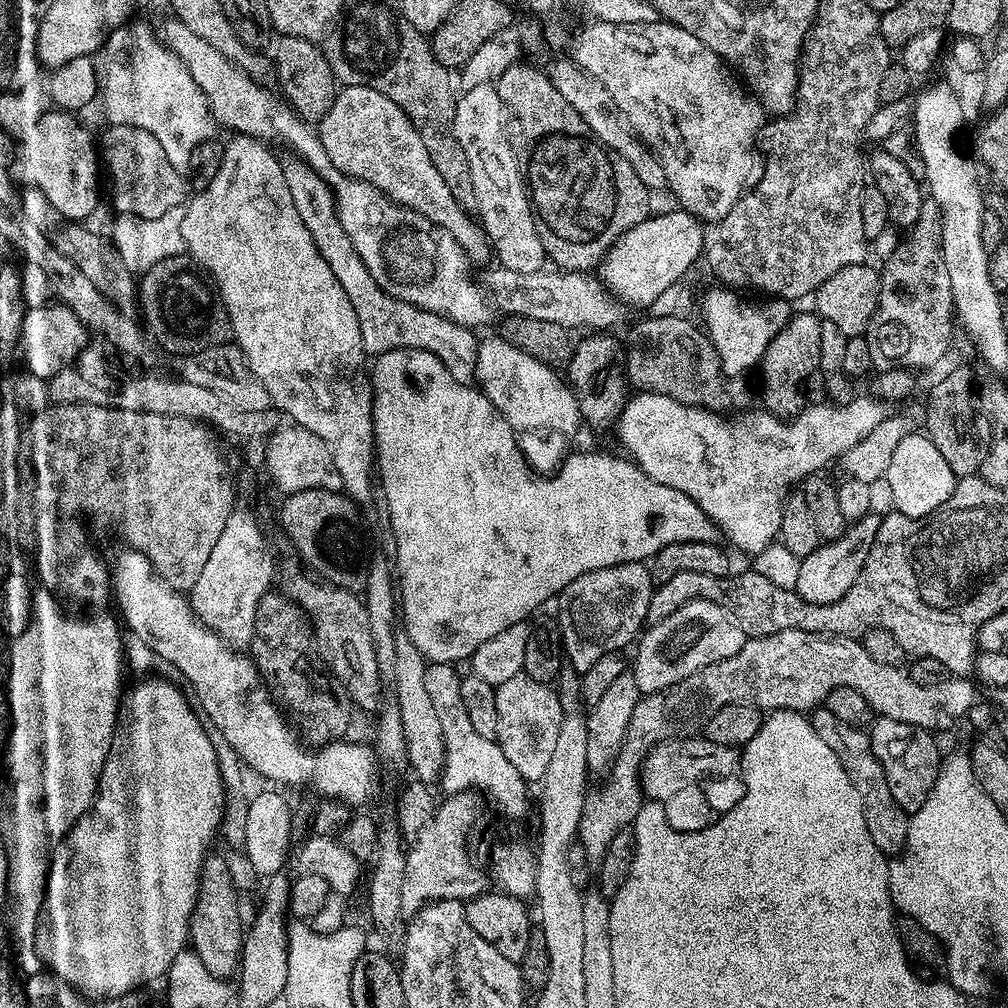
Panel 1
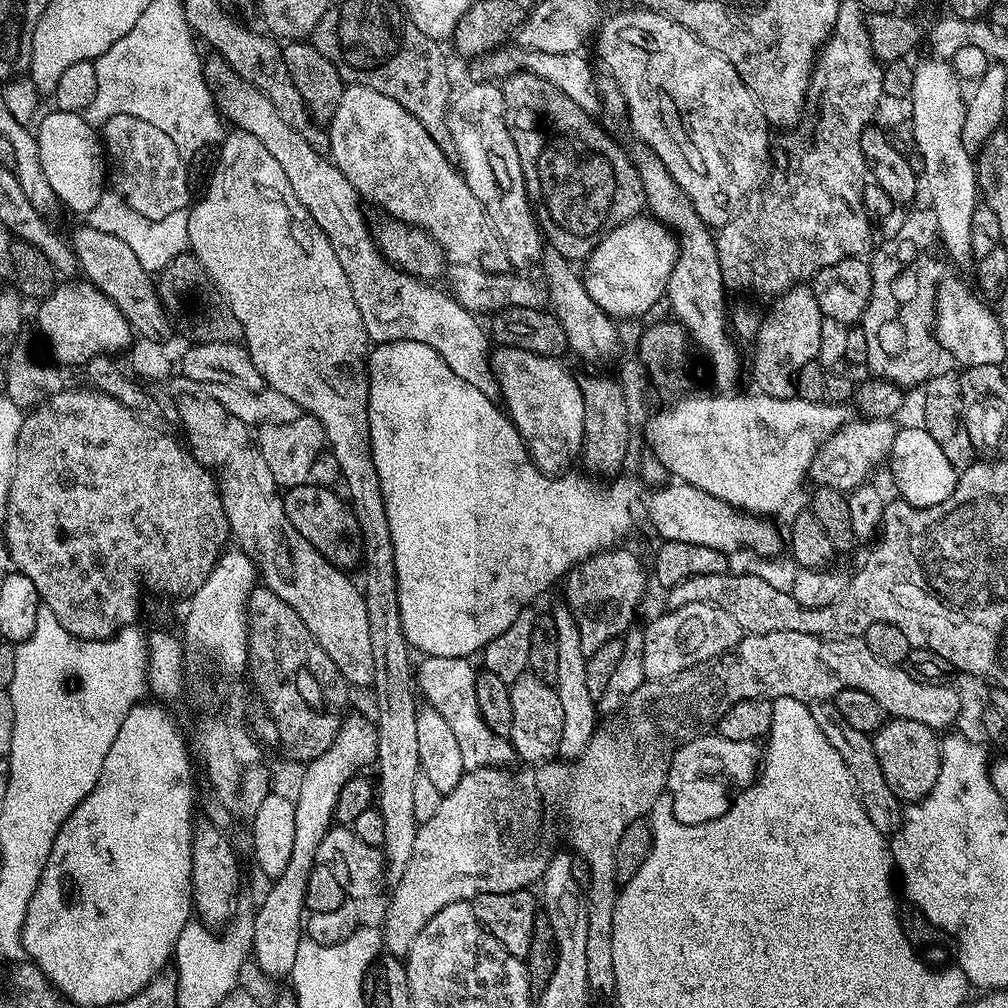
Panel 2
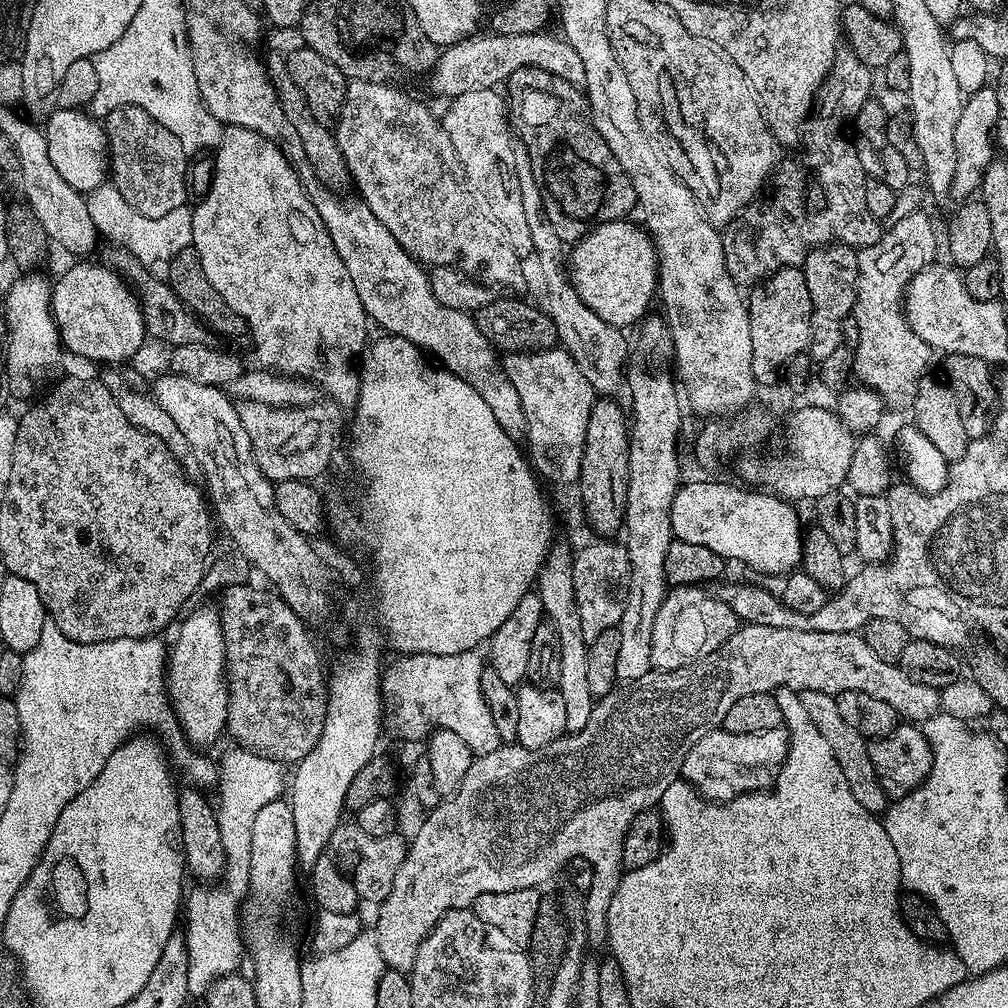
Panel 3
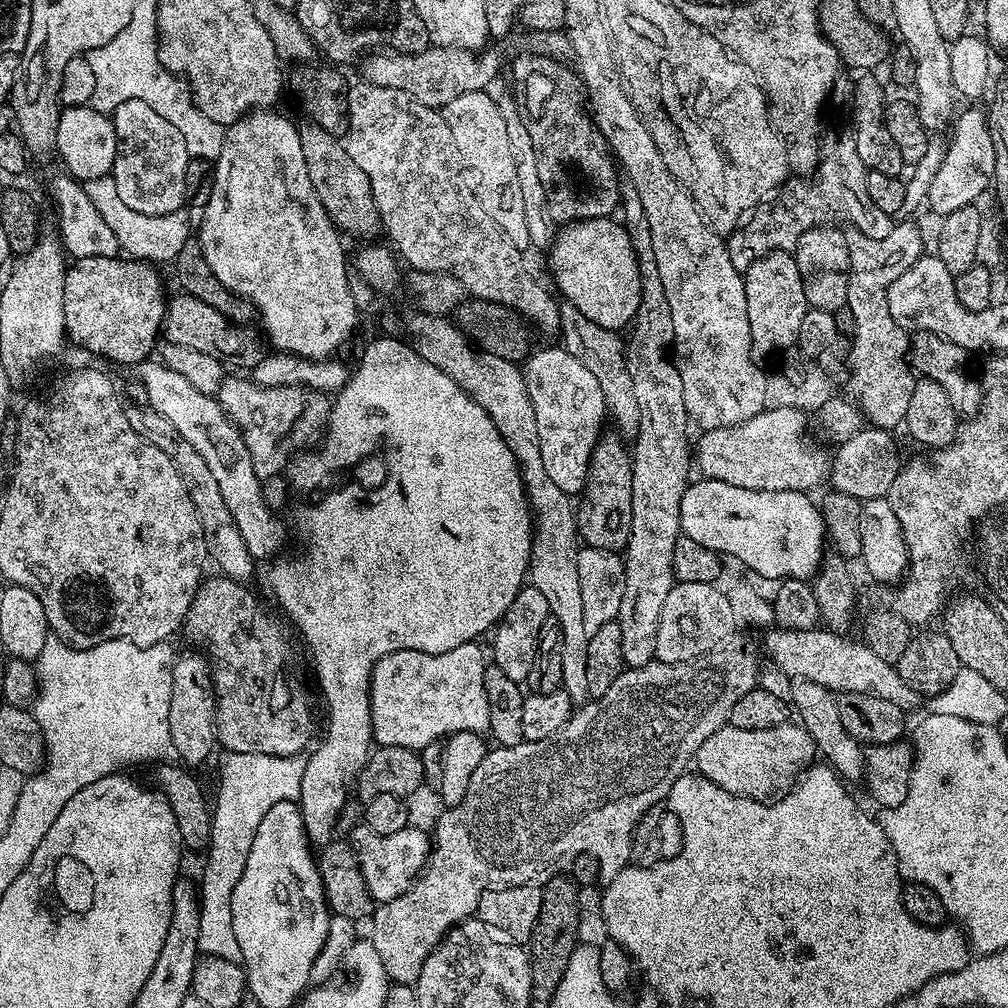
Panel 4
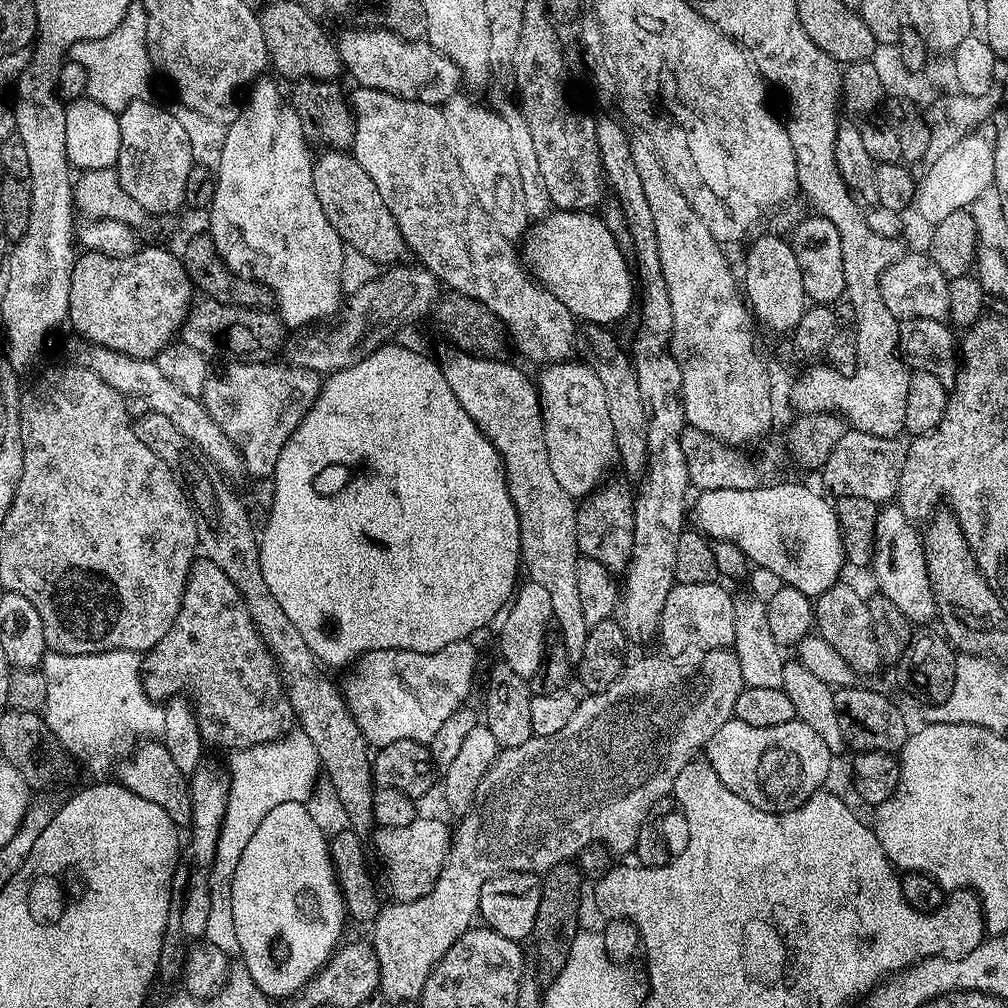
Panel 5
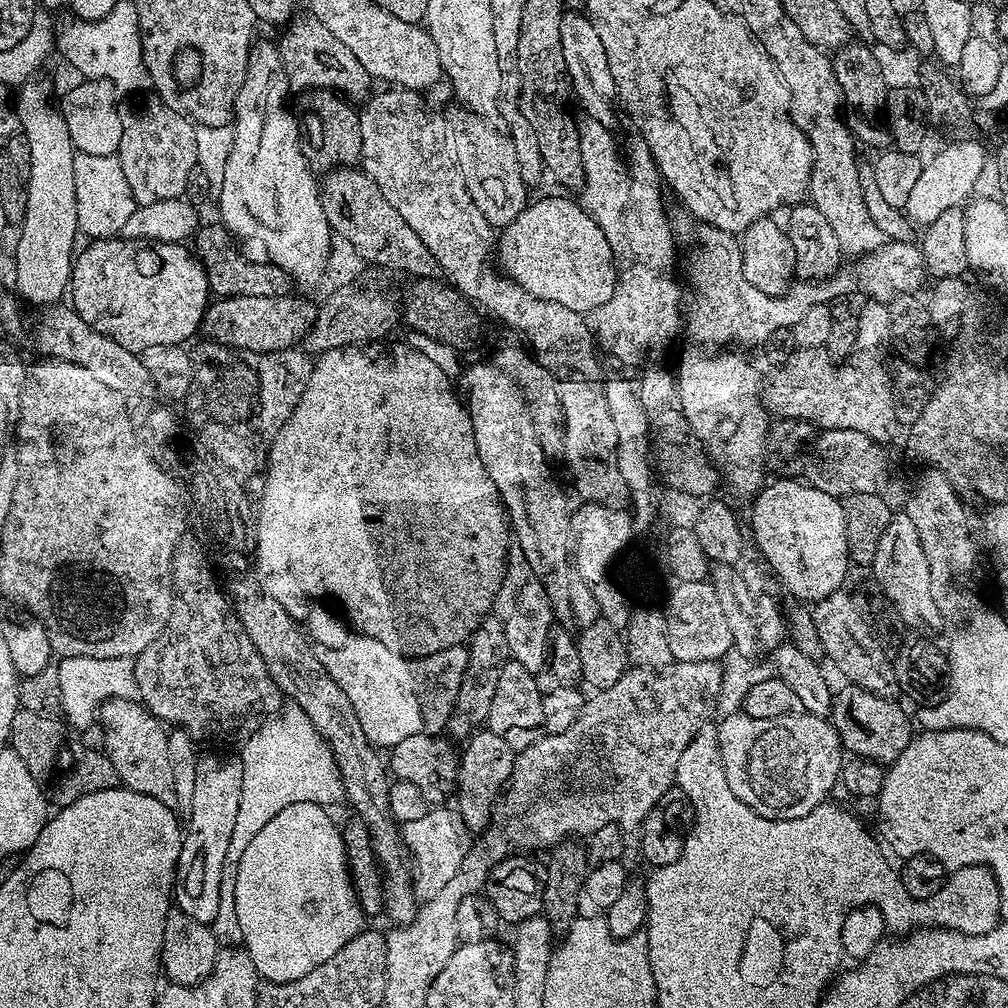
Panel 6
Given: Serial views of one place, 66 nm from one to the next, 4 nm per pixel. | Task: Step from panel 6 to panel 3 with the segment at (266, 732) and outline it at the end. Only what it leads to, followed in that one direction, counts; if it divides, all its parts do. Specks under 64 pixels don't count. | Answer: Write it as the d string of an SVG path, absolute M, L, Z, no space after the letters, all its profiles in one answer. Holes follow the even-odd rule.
M236 746L233 749L218 764L220 804L218 800L215 805L218 831L222 834L222 850L226 850L224 874L215 887L196 886L186 896L182 935L190 962L186 982L188 995L192 998L203 998L214 981L237 971L241 967L240 959L243 956L245 959L246 937L242 931L242 909L248 899L250 886L250 842L254 818L258 818L258 810L262 810L262 806L281 799L286 792L285 765L271 756L250 752L247 748Z

